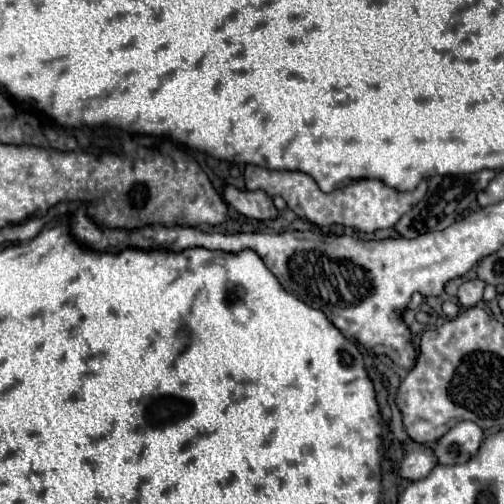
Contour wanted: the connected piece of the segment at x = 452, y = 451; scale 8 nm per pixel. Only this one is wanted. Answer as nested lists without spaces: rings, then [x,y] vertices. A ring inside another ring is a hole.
[[[463,421],[463,423],[455,423],[447,431],[447,435],[443,435],[435,443],[433,453],[439,465],[457,465],[477,455],[481,441],[483,441],[483,431],[475,423]]]

